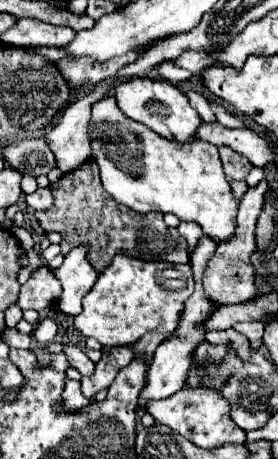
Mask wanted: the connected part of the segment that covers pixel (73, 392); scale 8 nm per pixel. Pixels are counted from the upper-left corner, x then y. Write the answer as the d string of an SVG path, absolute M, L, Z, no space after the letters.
M65 381L65 391L63 391L63 403L65 409L81 409L89 403L89 399L81 393L81 383L79 381Z

